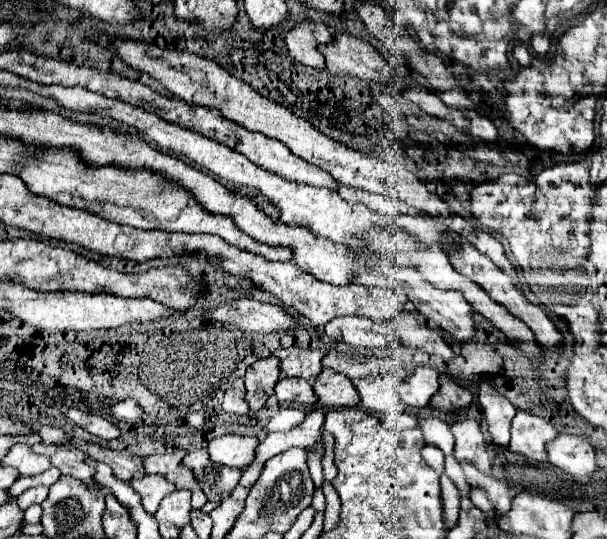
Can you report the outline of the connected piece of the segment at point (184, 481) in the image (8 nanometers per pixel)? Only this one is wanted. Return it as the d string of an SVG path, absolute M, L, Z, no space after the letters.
M175 449L171 453L163 453L163 455L151 455L151 457L143 459L143 467L145 467L145 473L163 475L177 489L189 489L193 493L191 507L201 509L207 503L207 497L201 491L201 487L197 485L191 469L185 469L185 465L181 463L183 457L185 457L183 449Z

